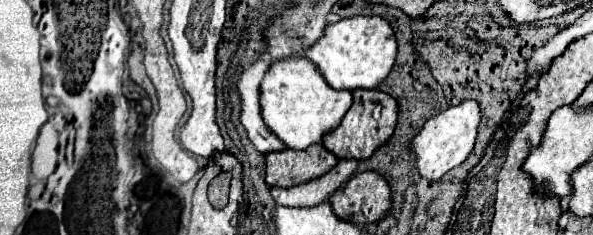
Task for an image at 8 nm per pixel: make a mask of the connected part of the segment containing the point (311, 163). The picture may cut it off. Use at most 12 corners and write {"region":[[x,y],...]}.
{"region":[[323,145],[265,155],[269,187],[321,177],[337,157]]}

